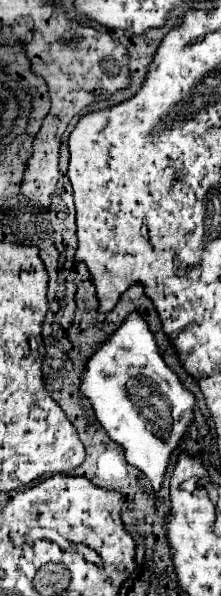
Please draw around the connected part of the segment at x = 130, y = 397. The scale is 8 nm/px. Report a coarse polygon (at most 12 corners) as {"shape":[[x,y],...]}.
{"shape":[[132,310],[80,374],[96,420],[160,490],[194,396]]}

